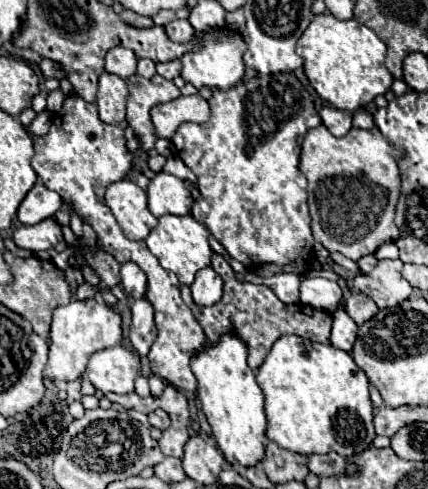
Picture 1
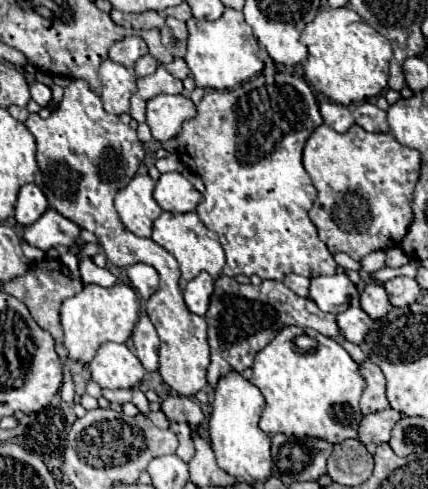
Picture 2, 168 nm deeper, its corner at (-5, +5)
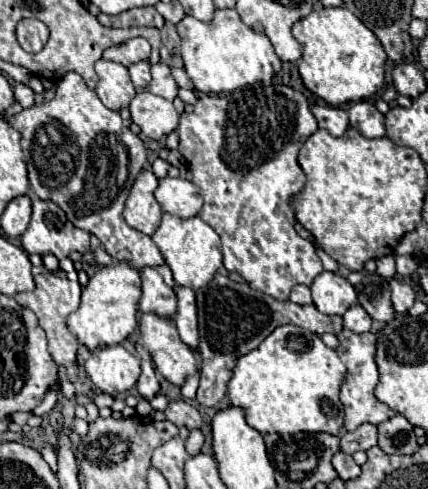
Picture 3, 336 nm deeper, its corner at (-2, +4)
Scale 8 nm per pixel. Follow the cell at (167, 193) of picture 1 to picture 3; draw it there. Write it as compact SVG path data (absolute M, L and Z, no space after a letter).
M181 177L159 179L159 187L155 189L155 197L161 203L163 211L167 211L175 217L181 217L181 219L195 217L203 207L203 199L199 195L199 189L191 181L185 181Z

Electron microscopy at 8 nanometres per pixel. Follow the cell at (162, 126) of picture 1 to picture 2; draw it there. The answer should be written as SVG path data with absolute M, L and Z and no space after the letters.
M162 94L150 100L146 106L146 122L158 142L174 138L180 132L182 122L194 118L196 114L196 104L182 94Z

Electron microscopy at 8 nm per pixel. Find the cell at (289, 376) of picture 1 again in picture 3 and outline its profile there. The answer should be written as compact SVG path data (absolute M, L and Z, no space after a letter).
M281 325L257 349L237 359L233 377L227 383L227 395L231 405L245 411L245 421L259 433L293 435L305 431L337 435L343 427L343 403L339 401L339 385L343 383L343 373L345 365L341 363L339 355L335 349L329 349L319 335L297 325Z

